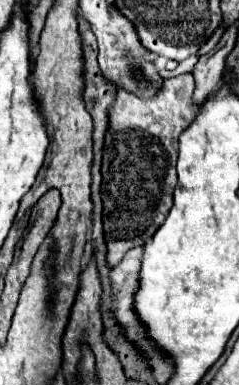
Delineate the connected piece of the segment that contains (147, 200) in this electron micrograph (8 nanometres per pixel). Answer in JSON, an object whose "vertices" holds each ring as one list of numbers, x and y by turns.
{"vertices":[[193,74,173,76,165,80,165,86,155,100,141,100,121,88,117,92,117,102,109,110,111,126,105,136,101,184,109,266,117,266,127,250,145,244,171,210,177,184,177,138,197,116,199,108,193,102,193,84]]}

